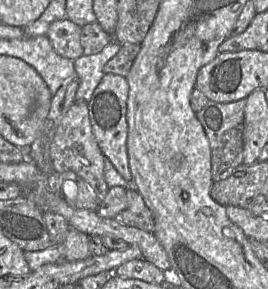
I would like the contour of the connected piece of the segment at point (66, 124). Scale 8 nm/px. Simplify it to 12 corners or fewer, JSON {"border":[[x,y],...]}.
{"border":[[76,100],[50,145],[55,173],[72,171],[101,204],[109,190],[88,103]]}

